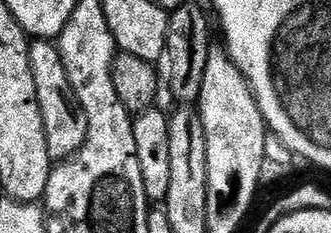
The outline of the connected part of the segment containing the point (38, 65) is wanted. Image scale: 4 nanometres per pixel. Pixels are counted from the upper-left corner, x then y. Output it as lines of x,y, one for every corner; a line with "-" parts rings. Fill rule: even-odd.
38,38
30,45
30,65
32,82
36,82
36,98
40,102
40,114
44,118
44,130
48,142
51,161
61,162
73,156
84,146
88,138
88,118
68,82
68,70
64,70
62,56
57,43
46,38

